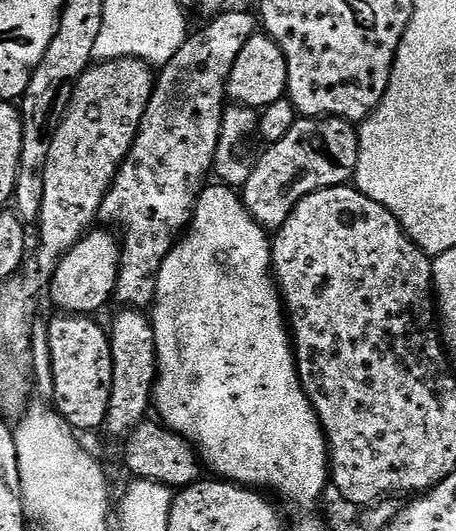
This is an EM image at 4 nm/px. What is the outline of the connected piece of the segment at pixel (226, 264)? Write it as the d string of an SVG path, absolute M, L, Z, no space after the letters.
M207 184L203 186L194 201L194 214L190 225L181 235L180 241L170 249L168 256L162 261L158 273L158 283L152 303L152 321L154 339L158 353L158 379L154 381L152 406L160 419L161 425L186 439L204 459L204 466L215 470L219 479L233 482L247 488L265 488L271 495L279 494L290 506L299 506L302 510L310 510L318 502L318 497L325 492L330 482L330 452L326 444L326 433L318 419L318 413L312 408L308 396L298 379L298 364L294 361L294 344L288 315L284 309L284 299L275 283L270 265L270 248L272 238L263 230L259 222L248 212L237 189L223 184Z

